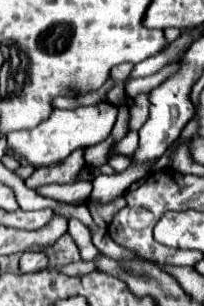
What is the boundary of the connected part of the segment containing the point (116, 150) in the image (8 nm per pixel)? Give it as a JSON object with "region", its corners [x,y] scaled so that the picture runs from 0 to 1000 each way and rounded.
{"region":[[[627,431],[598,458],[549,471],[549,503],[588,510],[637,510],[676,484],[676,431]]]}

